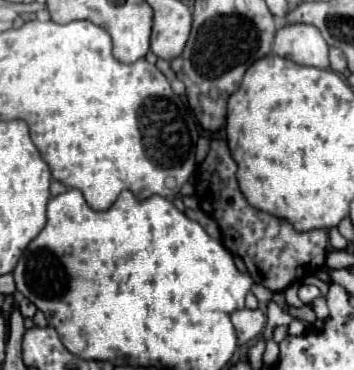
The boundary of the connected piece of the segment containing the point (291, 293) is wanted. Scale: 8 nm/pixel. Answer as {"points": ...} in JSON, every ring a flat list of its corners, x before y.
{"points":[[291,283,287,289,285,289,285,301,287,301,287,305,289,307,303,307,305,303,297,297,297,283]]}

